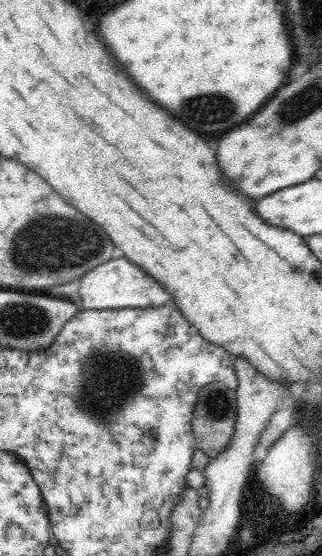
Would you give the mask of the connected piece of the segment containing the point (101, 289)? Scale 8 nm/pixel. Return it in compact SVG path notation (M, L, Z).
M116 255L114 259L97 265L87 274L82 275L79 279L76 291L80 294L79 307L83 310L100 310L100 309L125 309L125 308L151 308L169 305L172 296L162 287L162 285L143 269L123 257Z

